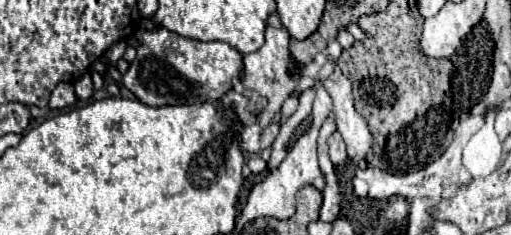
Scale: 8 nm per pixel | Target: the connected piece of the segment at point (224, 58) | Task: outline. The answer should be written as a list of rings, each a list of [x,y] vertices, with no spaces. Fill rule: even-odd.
[[[165,28],[139,32],[137,38],[141,40],[141,46],[127,74],[121,74],[115,66],[107,66],[105,74],[127,86],[143,104],[183,106],[219,102],[233,88],[233,80],[243,78],[243,54],[221,40],[201,42],[173,34]]]

